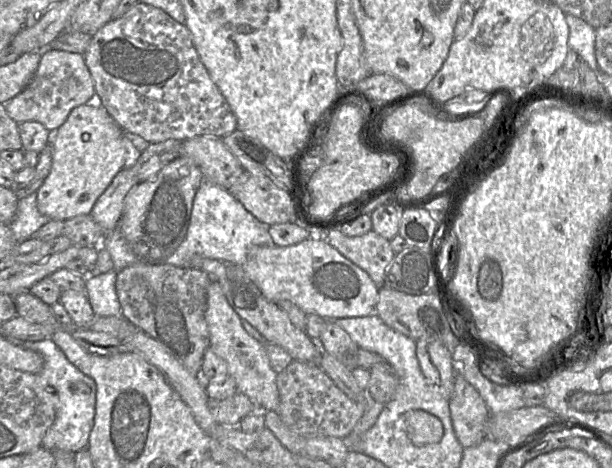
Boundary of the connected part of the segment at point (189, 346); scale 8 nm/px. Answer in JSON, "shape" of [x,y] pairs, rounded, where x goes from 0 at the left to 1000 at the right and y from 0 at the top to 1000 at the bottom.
{"shape":[[[225,560],[191,583],[190,624],[199,675],[258,729],[320,803],[343,737],[335,682],[343,607],[343,588],[327,575]]]}

